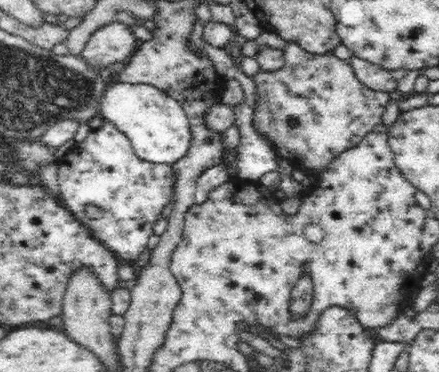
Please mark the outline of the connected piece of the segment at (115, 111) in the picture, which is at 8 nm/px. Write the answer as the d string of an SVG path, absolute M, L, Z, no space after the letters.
M117 82L105 91L99 116L121 128L139 158L156 164L173 165L187 157L191 147L191 126L187 112L178 99L151 84L130 84Z

